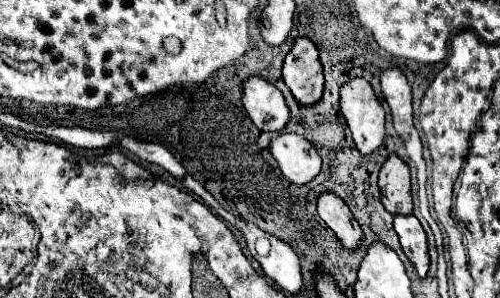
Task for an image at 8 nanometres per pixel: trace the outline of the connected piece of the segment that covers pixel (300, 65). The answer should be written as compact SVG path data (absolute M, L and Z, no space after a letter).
M302 37L294 43L290 53L284 59L282 69L284 83L292 91L294 99L302 105L314 105L322 99L324 93L324 75L322 63L318 59L316 45Z

